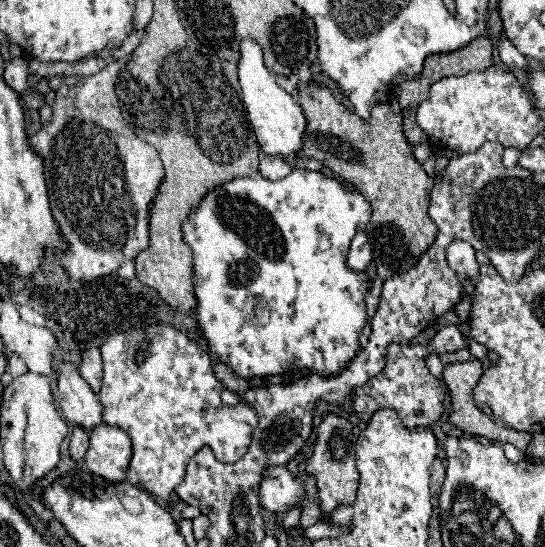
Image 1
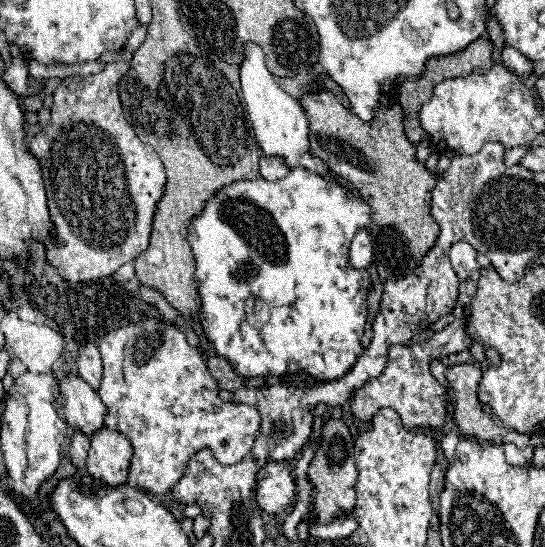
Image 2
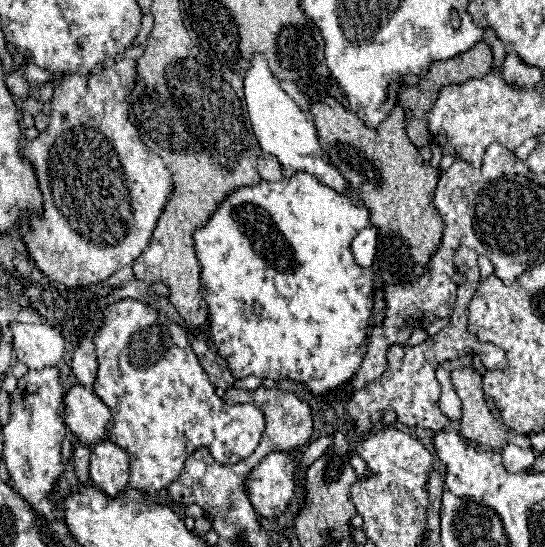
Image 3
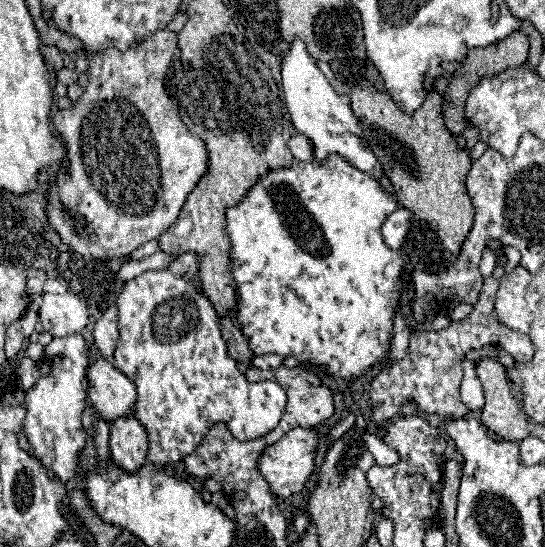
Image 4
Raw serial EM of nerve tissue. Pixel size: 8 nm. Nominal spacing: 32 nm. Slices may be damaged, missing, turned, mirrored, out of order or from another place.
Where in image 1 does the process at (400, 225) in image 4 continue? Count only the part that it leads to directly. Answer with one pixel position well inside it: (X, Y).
(360, 253)

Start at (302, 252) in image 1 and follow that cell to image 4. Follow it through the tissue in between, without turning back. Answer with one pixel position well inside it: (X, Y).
(314, 281)

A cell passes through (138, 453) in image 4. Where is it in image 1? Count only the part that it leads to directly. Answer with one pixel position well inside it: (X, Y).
(109, 456)

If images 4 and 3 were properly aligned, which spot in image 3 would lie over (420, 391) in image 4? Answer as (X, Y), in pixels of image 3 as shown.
(398, 407)

